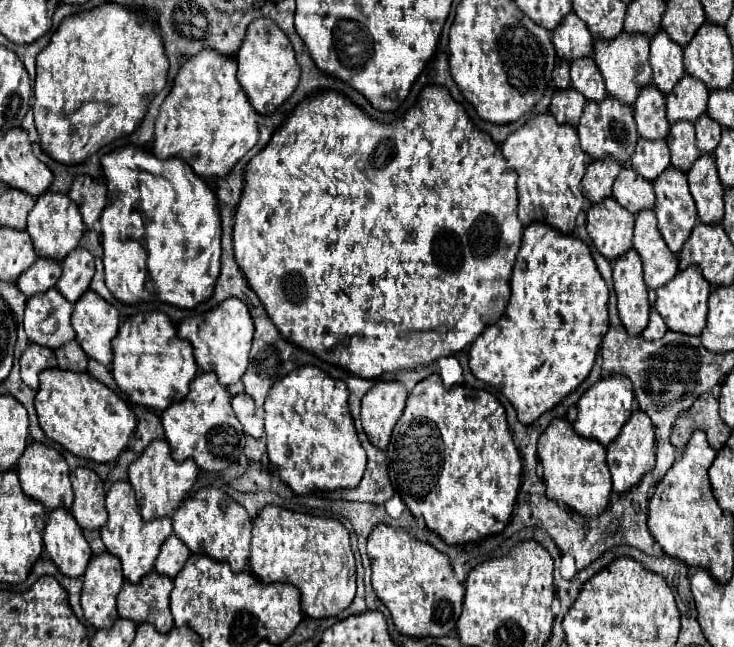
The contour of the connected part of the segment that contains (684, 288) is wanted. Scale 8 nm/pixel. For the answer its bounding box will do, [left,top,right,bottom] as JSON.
[655,267,711,337]

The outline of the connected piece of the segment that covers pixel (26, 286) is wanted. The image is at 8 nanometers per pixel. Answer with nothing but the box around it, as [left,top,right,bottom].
[17,259,61,297]

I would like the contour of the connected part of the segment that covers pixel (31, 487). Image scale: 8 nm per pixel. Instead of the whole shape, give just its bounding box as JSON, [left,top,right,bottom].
[17,443,73,511]

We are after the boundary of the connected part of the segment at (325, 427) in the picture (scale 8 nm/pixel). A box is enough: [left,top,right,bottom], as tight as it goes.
[263,365,367,493]

